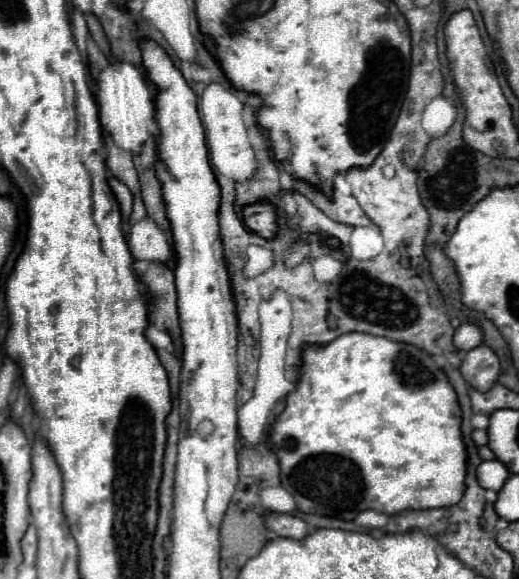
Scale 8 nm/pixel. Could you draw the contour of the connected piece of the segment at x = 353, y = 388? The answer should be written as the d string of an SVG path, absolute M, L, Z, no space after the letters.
M343 334L329 342L327 346L307 346L303 352L303 368L301 380L297 382L295 392L287 394L285 412L277 416L271 426L271 448L279 458L281 466L281 486L295 498L297 508L301 512L311 512L319 516L331 516L341 520L355 520L363 510L375 510L383 514L399 514L405 510L427 510L427 508L445 508L457 504L465 494L465 474L467 474L467 450L461 438L461 408L443 368L439 368L431 356L405 342L393 342L389 338L373 336L373 334Z

